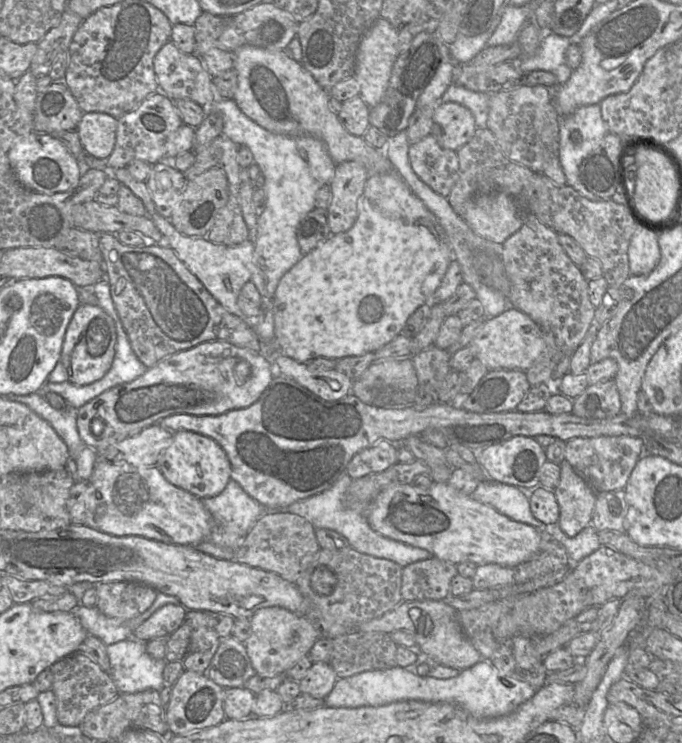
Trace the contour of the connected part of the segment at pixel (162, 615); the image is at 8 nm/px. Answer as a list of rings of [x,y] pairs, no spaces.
[[[166,604],[140,625],[134,636],[144,642],[167,638],[185,622],[187,612],[181,604]]]

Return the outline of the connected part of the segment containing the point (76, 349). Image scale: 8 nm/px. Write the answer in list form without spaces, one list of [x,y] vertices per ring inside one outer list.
[[[80,304],[66,329],[60,354],[68,381],[76,386],[84,386],[101,379],[111,367],[116,342],[113,319],[99,305]]]

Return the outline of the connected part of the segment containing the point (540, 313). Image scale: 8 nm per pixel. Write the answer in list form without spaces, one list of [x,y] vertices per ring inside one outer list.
[[[527,212],[522,227],[501,245],[501,260],[510,280],[509,301],[511,305],[534,320],[543,331],[544,350],[538,361],[527,371],[527,379],[532,386],[550,379],[557,363],[566,355],[571,355],[584,339],[592,324],[595,307],[589,300],[588,281],[579,267],[568,257],[558,241],[558,233]]]

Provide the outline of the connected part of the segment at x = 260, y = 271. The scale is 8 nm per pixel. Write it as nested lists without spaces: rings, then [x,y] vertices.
[[[215,97],[207,111],[217,111],[223,117],[222,134],[237,145],[247,146],[265,179],[266,205],[257,218],[250,281],[261,296],[256,334],[262,342],[274,339],[274,295],[282,276],[303,256],[296,231],[304,216],[315,209],[318,190],[329,184],[336,163],[325,144],[311,135],[288,136],[270,132],[245,115],[231,98]]]

